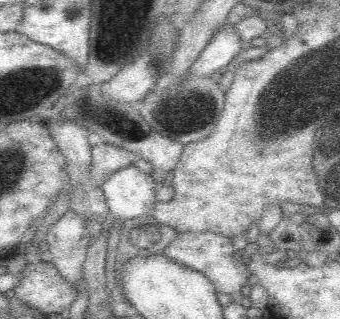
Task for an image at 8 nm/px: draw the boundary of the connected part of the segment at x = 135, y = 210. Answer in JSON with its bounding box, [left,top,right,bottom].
[101,164,159,222]

